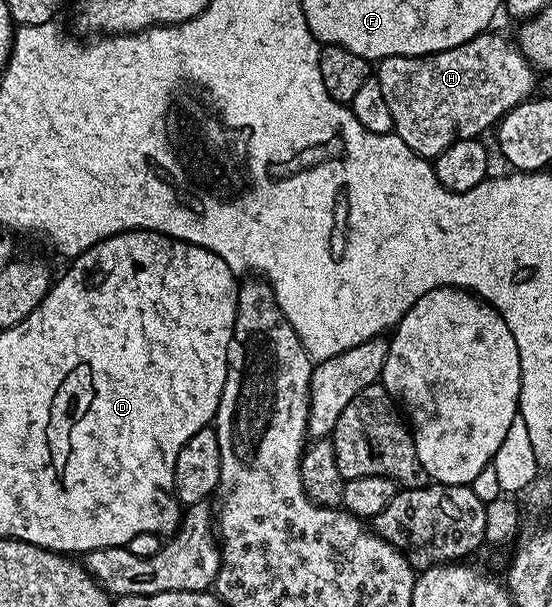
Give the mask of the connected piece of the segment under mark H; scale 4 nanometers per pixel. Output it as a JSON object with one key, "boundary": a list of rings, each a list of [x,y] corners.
{"boundary":[[[490,30],[481,32],[476,38],[464,42],[452,50],[434,52],[431,56],[389,56],[388,58],[377,61],[376,79],[380,82],[380,90],[388,102],[388,110],[392,114],[392,122],[394,123],[393,133],[401,138],[416,155],[433,158],[439,156],[444,150],[448,150],[448,146],[452,146],[458,140],[473,140],[481,137],[483,135],[481,132],[484,131],[485,128],[493,129],[505,112],[511,112],[513,108],[519,107],[523,102],[531,99],[532,93],[536,88],[536,69],[534,65],[527,62],[524,58],[524,54],[518,48],[517,43],[510,41],[509,44],[504,37],[493,36],[492,33],[493,31]]]}

